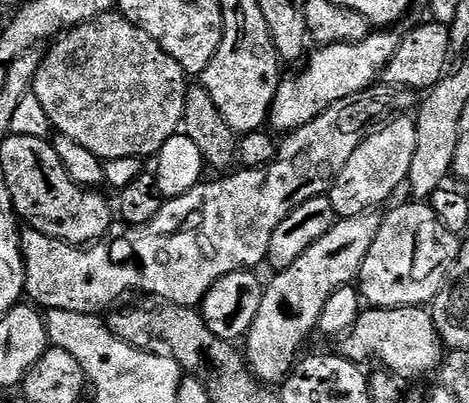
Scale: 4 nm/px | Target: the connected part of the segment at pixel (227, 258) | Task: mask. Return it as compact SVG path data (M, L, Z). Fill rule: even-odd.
M373 84L346 100L335 102L326 108L326 112L310 120L310 124L292 131L279 143L276 159L269 166L240 168L231 176L217 177L220 178L217 182L201 181L184 195L167 199L150 224L113 225L100 241L83 248L59 242L31 228L21 229L20 251L24 257L24 289L27 297L45 311L65 310L71 314L93 316L107 315L119 303L116 301L127 294L149 294L152 298L160 298L156 300L164 304L199 307L206 292L210 292L212 285L222 280L222 276L230 276L239 270L252 270L267 259L274 228L278 228L278 224L282 224L282 220L286 220L294 208L306 204L306 200L325 197L342 168L346 168L350 156L358 152L369 134L376 133L395 114L411 115L417 106L417 91Z

